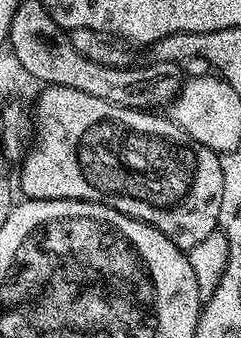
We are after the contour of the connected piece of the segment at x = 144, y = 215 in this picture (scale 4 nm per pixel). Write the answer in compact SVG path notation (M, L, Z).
M50 85L42 88L39 100L35 103L35 115L33 111L33 142L28 146L22 160L23 168L17 175L17 187L23 190L23 199L84 199L101 205L109 205L121 213L125 213L134 219L140 219L142 223L148 223L157 228L173 245L177 245L182 251L190 252L200 241L205 241L209 233L216 231L219 225L219 214L221 213L221 193L223 192L223 170L221 169L221 158L216 152L201 146L178 127L175 120L163 115L151 115L150 110L136 109L133 107L122 107L113 105L109 101L101 101L101 97L93 97L89 93L81 93L81 89L69 89L68 87L53 87Z

